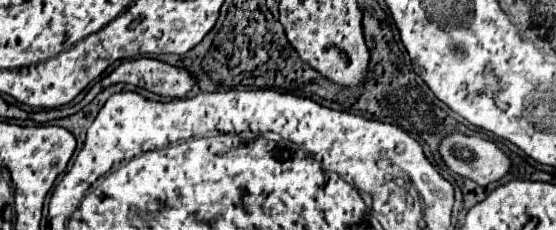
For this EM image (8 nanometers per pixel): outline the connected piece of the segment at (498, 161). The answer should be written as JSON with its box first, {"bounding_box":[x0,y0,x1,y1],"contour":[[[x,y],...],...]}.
{"bounding_box":[439,134,509,186],"contour":[[[449,134],[439,142],[439,156],[455,174],[487,186],[509,170],[509,158],[489,140],[479,136]]]}

